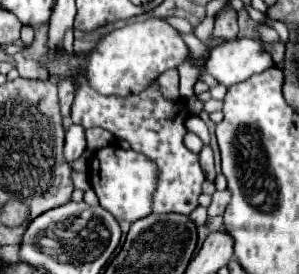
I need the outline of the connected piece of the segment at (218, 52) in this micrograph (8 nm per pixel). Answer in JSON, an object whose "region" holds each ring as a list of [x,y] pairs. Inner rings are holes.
{"region":[[[234,39],[216,45],[210,51],[208,73],[216,77],[222,85],[230,87],[234,83],[246,81],[250,75],[266,71],[274,61],[270,53],[262,47],[258,39]]]}

